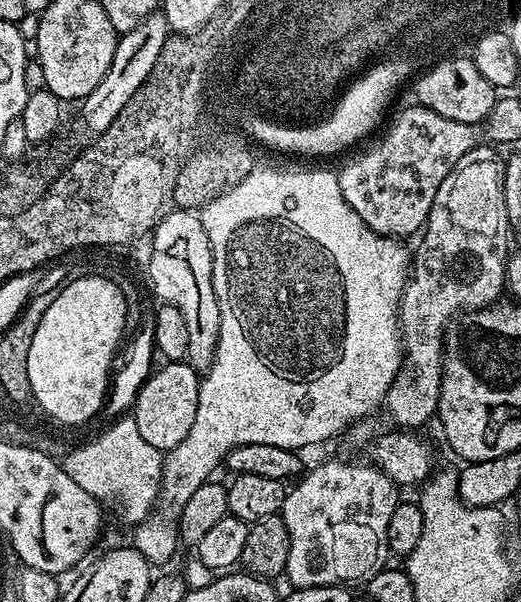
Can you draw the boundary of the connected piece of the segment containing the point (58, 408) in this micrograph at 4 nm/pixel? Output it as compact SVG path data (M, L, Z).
M80 277L61 288L53 296L50 310L46 310L46 314L42 314L42 322L38 322L38 330L34 330L30 358L26 358L32 400L35 401L45 417L51 418L60 426L84 424L89 416L95 414L96 409L99 411L105 407L106 393L110 388L110 373L114 368L112 355L115 354L116 347L120 344L120 335L125 335L126 314L127 304L124 301L122 290L115 282L105 277Z

